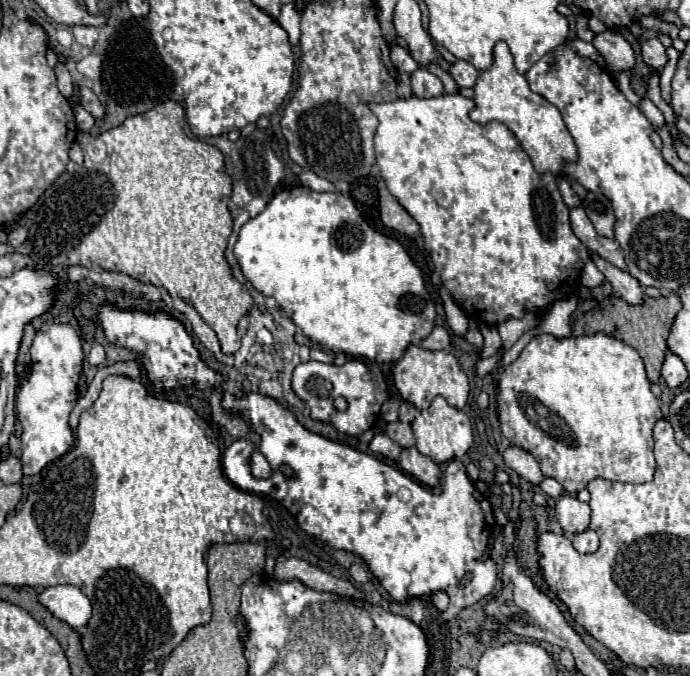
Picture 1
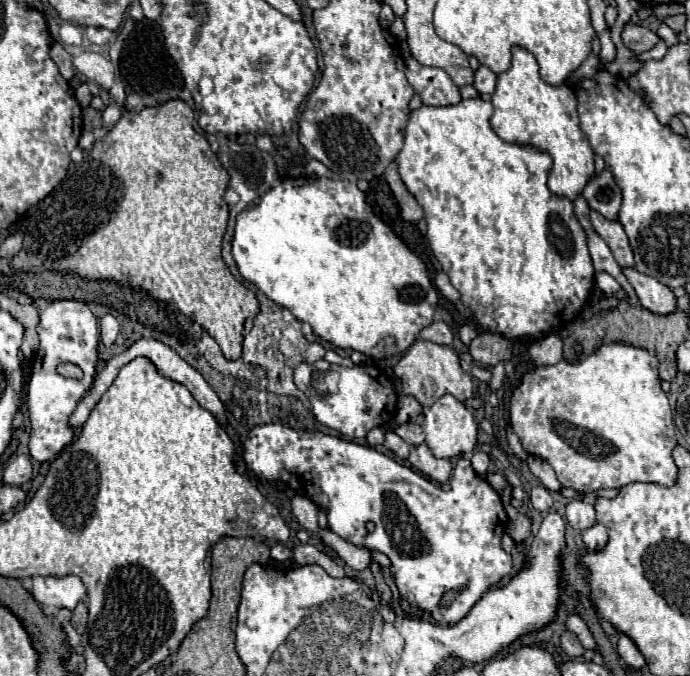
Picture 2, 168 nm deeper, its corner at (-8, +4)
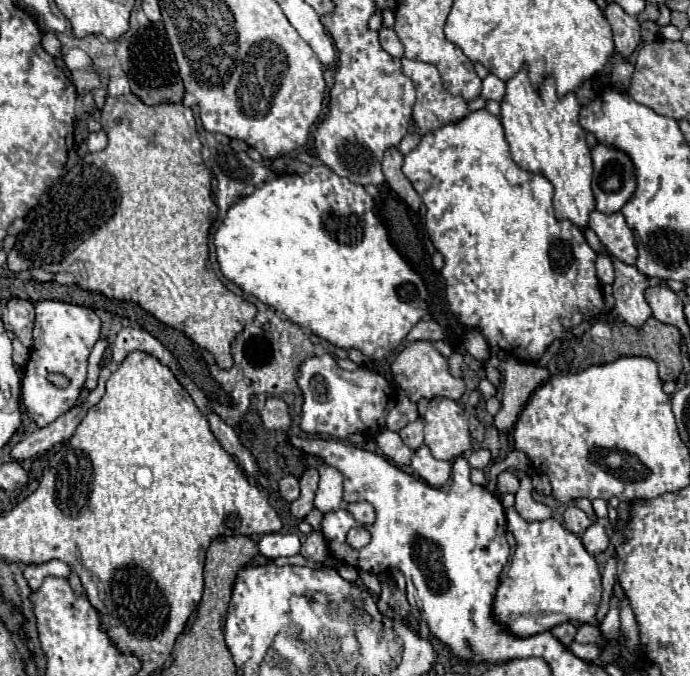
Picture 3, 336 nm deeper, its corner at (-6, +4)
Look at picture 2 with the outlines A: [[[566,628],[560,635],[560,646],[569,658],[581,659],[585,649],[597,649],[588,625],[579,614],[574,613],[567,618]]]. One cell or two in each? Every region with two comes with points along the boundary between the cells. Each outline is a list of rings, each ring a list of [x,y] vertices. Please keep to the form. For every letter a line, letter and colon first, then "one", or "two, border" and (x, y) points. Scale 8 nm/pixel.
A: two, border (567, 630), (571, 631), (585, 648)

